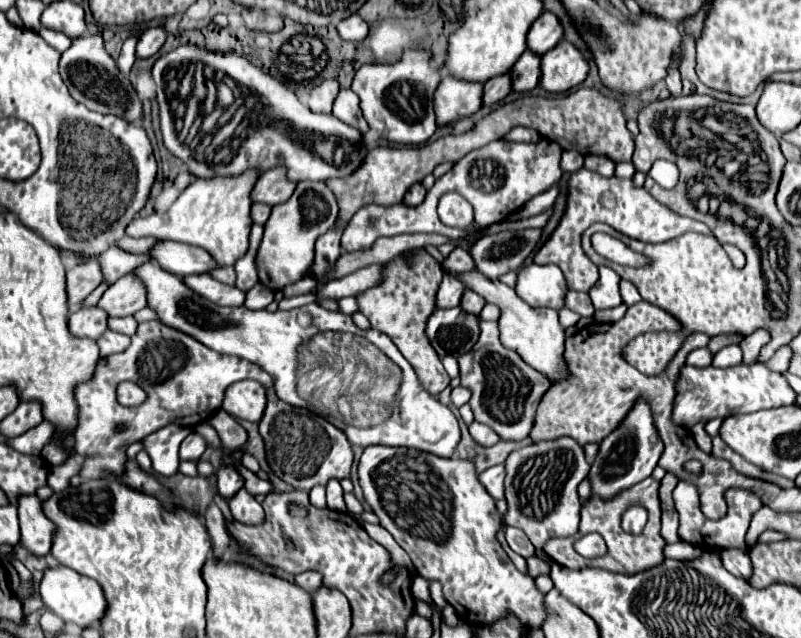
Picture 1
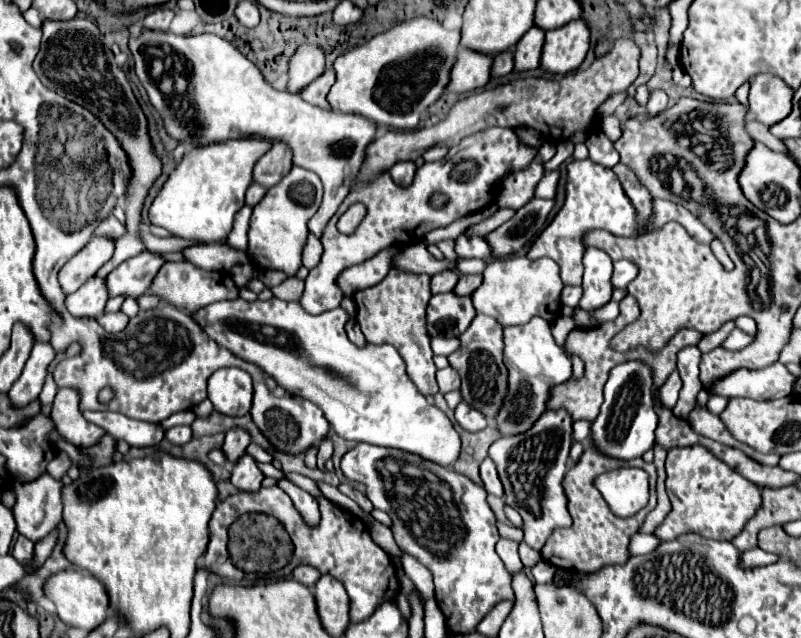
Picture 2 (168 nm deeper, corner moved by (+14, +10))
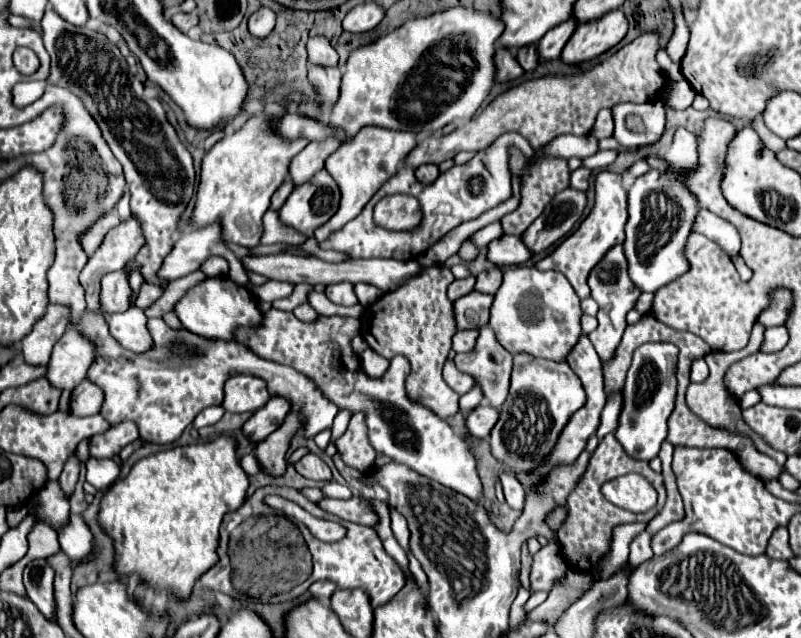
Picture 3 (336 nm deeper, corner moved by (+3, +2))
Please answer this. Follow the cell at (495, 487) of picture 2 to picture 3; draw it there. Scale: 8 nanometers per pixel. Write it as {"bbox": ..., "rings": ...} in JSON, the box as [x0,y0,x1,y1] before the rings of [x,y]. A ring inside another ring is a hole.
{"bbox":[499,470,525,510],"rings":[[[501,470],[501,474],[499,474],[499,482],[501,482],[501,486],[503,486],[507,504],[509,504],[511,508],[515,508],[515,510],[521,510],[523,504],[525,504],[525,490],[523,490],[523,486],[515,480],[513,474],[509,474],[509,472],[505,472],[505,470]]]}

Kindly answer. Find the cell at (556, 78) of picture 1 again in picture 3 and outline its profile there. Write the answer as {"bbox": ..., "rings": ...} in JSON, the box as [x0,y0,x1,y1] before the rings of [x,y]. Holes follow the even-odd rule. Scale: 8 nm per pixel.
{"bbox":[561,10,627,64],"rings":[[[613,10],[599,20],[579,24],[561,52],[565,64],[589,62],[613,48],[627,32],[627,20],[621,10]]]}

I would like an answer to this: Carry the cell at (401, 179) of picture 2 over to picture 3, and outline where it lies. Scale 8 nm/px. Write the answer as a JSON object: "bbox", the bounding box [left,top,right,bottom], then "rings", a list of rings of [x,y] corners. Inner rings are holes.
{"bbox":[415,164,439,184],"rings":[[[423,164],[415,170],[415,178],[421,182],[421,184],[431,184],[435,178],[439,176],[439,170],[435,164]]]}

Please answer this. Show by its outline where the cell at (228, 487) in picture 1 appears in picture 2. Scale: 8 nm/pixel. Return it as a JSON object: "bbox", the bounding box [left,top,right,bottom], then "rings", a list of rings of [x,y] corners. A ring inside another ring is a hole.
{"bbox":[222,426,250,462],"rings":[[[234,426],[232,430],[226,432],[226,442],[224,442],[222,450],[224,450],[224,454],[228,456],[228,460],[234,462],[234,460],[238,460],[238,458],[246,452],[248,444],[250,444],[250,434],[248,434],[248,430],[244,430],[244,428],[240,428],[240,426]]]}

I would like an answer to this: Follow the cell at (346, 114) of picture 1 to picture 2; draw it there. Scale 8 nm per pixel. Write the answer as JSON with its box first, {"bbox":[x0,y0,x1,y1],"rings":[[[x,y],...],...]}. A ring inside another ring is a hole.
{"bbox":[300,68,336,110],"rings":[[[326,68],[326,70],[324,70],[324,74],[320,74],[320,76],[316,78],[316,82],[308,84],[308,88],[304,88],[304,90],[300,92],[300,96],[302,96],[306,102],[310,102],[310,104],[314,104],[314,106],[320,106],[320,108],[326,108],[326,110],[328,110],[328,108],[330,108],[330,104],[328,104],[326,96],[328,96],[330,86],[334,84],[334,80],[336,80],[334,70],[332,70],[332,68]]]}

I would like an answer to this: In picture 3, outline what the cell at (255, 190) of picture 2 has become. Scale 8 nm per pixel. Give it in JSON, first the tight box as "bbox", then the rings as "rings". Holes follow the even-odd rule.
{"bbox":[271,180,293,210],"rings":[[[285,180],[277,190],[275,190],[275,194],[271,196],[271,208],[275,208],[275,210],[279,210],[281,206],[283,206],[283,202],[287,200],[287,196],[291,194],[291,190],[293,190],[293,184],[291,184],[291,180]]]}

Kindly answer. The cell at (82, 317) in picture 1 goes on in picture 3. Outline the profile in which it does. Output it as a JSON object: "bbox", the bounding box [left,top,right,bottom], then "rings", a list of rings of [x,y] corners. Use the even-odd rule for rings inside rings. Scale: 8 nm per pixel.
{"bbox":[101,270,131,314],"rings":[[[123,270],[111,272],[101,280],[101,312],[113,314],[113,312],[125,312],[129,308],[129,296],[131,288],[127,282],[127,274]]]}

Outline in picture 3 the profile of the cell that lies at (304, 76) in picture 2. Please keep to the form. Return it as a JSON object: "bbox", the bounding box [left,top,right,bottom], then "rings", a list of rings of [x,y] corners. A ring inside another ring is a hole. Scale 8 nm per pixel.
{"bbox":[307,36,339,66],"rings":[[[315,36],[307,42],[307,64],[317,64],[317,66],[335,66],[339,62],[339,56],[337,52],[331,48],[329,40],[327,38],[321,38],[321,36]]]}

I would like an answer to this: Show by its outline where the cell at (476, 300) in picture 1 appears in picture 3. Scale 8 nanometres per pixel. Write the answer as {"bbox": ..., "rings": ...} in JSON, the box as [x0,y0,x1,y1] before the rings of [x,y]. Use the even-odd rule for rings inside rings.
{"bbox":[475,268,503,294],"rings":[[[493,268],[489,272],[481,272],[477,276],[475,290],[483,292],[483,294],[495,294],[497,288],[499,288],[499,284],[501,284],[501,278],[503,278],[503,272],[499,268]]]}

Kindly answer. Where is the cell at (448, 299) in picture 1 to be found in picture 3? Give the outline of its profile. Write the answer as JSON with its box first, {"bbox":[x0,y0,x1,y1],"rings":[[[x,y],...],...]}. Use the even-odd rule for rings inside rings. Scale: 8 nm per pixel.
{"bbox":[447,276,475,300],"rings":[[[469,276],[463,280],[453,280],[447,290],[447,296],[449,296],[449,300],[457,300],[457,298],[469,294],[473,290],[473,286],[475,286],[475,276]]]}

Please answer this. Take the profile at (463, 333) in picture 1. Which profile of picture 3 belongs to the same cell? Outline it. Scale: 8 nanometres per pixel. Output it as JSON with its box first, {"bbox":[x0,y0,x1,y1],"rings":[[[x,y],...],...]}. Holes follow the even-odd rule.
{"bbox":[453,292,493,330],"rings":[[[471,292],[459,300],[453,302],[453,312],[455,312],[455,324],[457,330],[475,330],[487,324],[489,320],[489,306],[491,306],[493,296],[481,294],[481,292]]]}

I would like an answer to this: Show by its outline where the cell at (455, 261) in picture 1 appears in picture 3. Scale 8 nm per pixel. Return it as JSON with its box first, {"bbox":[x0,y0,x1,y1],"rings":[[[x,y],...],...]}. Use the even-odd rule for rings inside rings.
{"bbox":[487,236,531,266],"rings":[[[507,236],[489,242],[487,260],[495,266],[519,266],[531,258],[531,252],[525,248],[519,236]]]}

